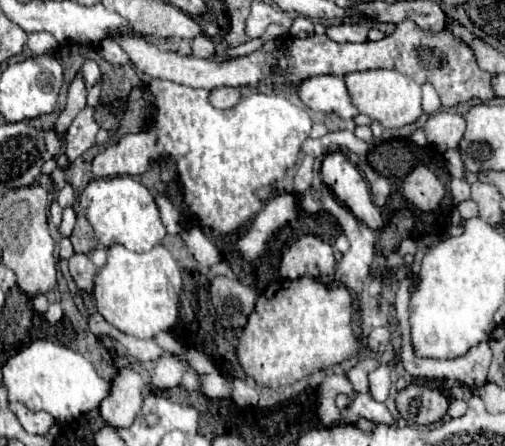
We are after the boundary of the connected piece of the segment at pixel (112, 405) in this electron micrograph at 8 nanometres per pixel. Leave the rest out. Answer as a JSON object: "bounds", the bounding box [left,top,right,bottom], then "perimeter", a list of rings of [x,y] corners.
{"bounds":[100,368,144,428],"perimeter":[[[120,368],[114,380],[114,388],[110,396],[100,404],[100,414],[114,428],[128,428],[144,400],[144,378],[142,374]]]}

